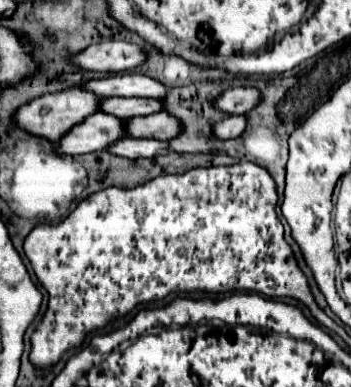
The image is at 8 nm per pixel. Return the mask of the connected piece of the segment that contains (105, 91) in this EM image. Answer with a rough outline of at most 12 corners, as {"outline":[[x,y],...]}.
{"outline":[[137,73],[77,85],[101,97],[163,99],[167,87]]}

